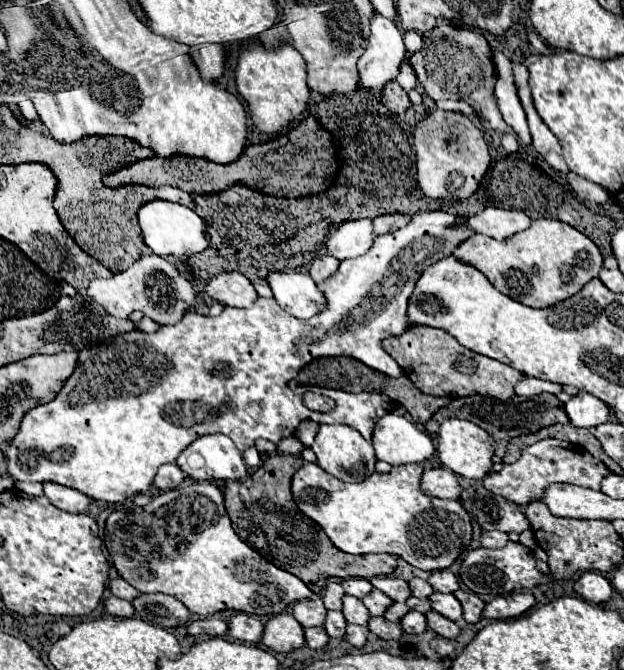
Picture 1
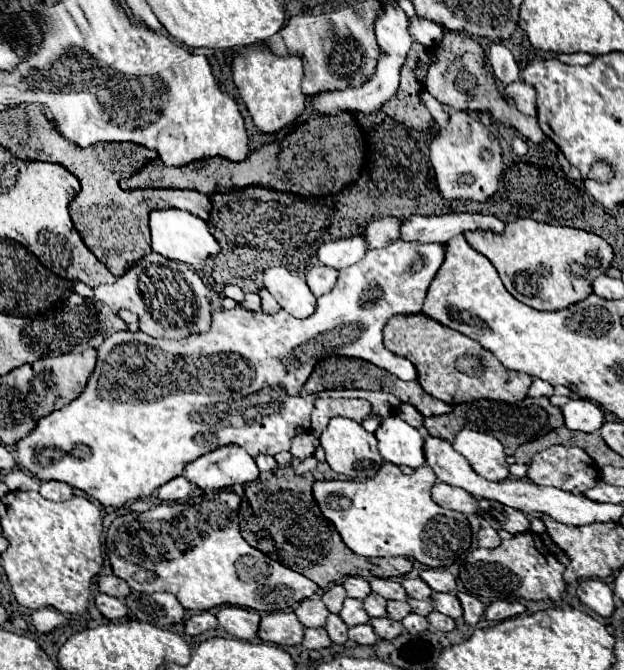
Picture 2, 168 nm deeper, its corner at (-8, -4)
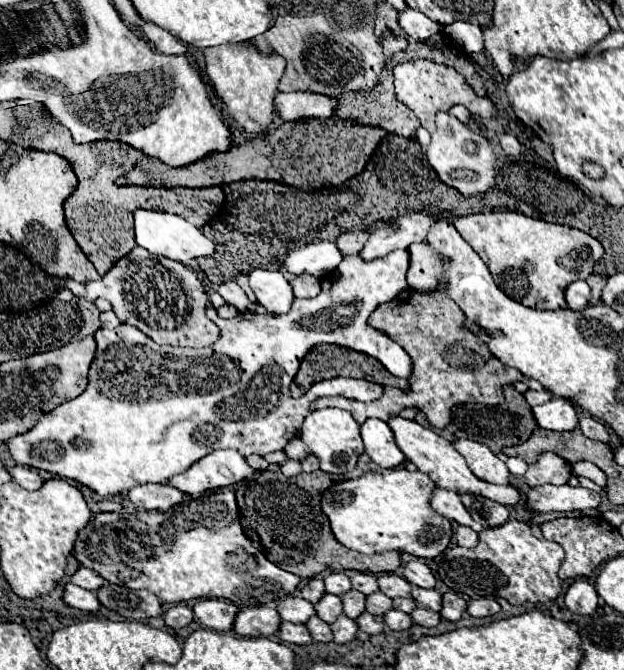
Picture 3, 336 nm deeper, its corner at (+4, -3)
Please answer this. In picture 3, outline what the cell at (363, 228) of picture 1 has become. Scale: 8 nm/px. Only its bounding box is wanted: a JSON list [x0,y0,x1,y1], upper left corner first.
[286,241,342,277]

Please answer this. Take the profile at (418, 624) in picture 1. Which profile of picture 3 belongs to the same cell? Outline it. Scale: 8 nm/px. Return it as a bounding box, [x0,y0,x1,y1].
[384,609,412,631]

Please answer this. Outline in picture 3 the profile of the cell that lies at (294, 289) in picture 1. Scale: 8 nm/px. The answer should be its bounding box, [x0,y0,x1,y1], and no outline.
[250,269,294,313]

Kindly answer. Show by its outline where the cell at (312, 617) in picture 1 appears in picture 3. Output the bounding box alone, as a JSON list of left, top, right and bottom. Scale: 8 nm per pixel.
[276,595,316,623]

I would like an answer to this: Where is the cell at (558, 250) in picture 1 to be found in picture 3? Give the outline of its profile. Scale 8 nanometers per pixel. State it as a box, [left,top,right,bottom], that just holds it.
[454,211,602,309]

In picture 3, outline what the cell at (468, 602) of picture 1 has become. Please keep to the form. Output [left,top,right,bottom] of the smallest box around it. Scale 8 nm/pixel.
[440,591,466,621]

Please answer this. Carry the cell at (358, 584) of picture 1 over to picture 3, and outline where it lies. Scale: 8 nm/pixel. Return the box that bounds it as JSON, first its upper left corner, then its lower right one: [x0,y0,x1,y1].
[324,573,352,597]

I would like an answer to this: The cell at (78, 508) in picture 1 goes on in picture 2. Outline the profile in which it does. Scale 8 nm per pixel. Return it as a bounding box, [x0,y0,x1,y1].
[40,480,74,502]

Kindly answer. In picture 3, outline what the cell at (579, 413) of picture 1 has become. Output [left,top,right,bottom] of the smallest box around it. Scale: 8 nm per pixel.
[532,397,578,431]

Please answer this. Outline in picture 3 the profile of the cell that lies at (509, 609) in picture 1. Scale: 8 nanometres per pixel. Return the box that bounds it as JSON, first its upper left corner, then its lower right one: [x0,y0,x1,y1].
[468,597,500,617]

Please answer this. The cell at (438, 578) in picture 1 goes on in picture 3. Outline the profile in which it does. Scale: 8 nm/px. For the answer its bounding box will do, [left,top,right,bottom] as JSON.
[404,559,436,589]

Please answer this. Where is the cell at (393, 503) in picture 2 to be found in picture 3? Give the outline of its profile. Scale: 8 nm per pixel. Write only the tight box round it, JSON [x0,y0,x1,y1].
[322,469,452,559]

